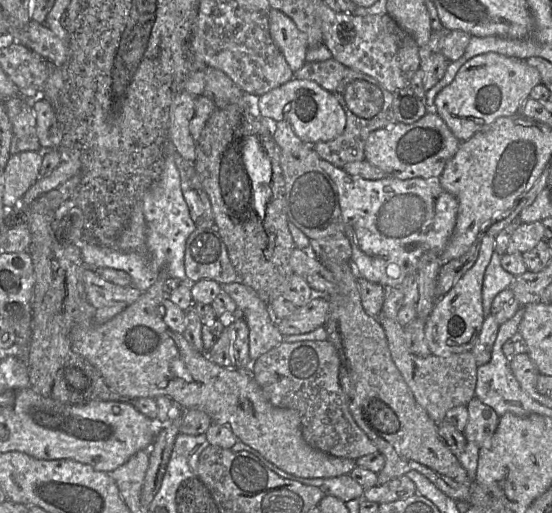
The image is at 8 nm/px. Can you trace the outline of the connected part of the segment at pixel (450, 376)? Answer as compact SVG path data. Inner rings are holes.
M382 311L378 320L384 329L391 357L396 367L416 401L437 425L445 420L450 409L457 406L467 407L467 404L476 397L478 366L471 351L448 357L439 357L432 354L428 357L419 357L408 350L404 338L404 328L397 320L383 316Z

